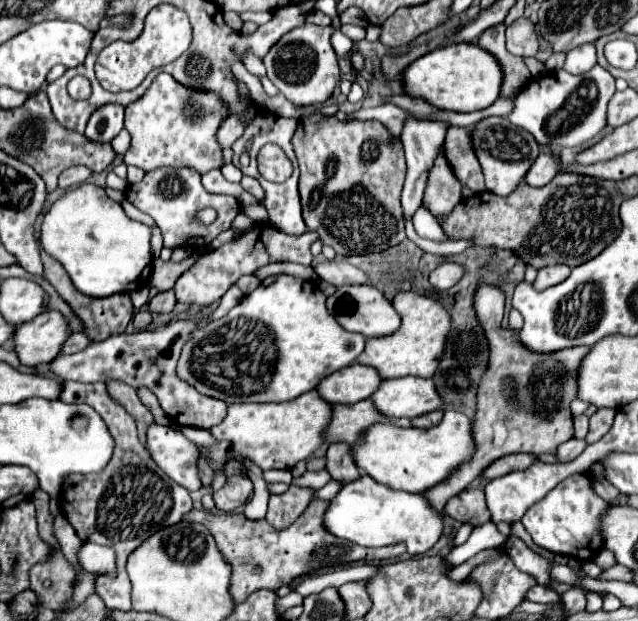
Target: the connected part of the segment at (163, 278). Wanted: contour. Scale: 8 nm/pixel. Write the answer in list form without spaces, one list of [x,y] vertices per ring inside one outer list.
[[[193,253],[191,257],[187,257],[181,263],[155,259],[153,261],[153,273],[151,273],[151,279],[149,279],[149,287],[155,287],[157,291],[169,291],[169,289],[173,289],[175,281],[181,277],[181,273],[185,273],[197,261],[197,257],[199,255]]]

